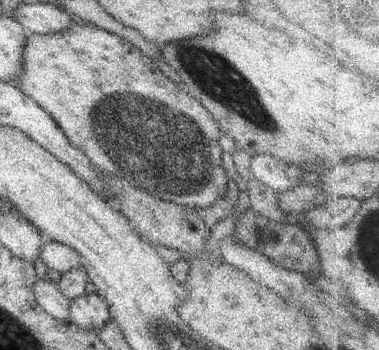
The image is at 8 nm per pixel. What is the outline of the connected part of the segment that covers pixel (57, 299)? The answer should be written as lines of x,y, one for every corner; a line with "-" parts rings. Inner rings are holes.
35,278
33,294
38,306
47,312
49,316
52,316
55,320
65,320
66,322
70,322
70,299
61,294
58,284
51,282
48,278

